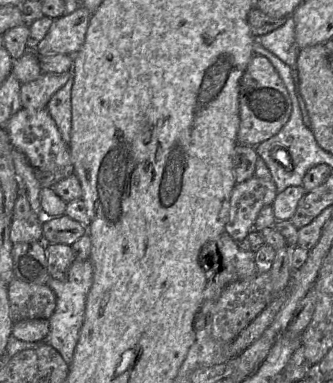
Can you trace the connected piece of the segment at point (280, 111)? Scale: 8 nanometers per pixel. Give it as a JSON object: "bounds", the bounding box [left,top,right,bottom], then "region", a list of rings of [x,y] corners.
{"bounds":[237,54,291,147],"region":[[[254,54],[239,83],[240,126],[237,143],[256,147],[271,138],[287,123],[291,109],[288,91],[275,67],[266,57]]]}

